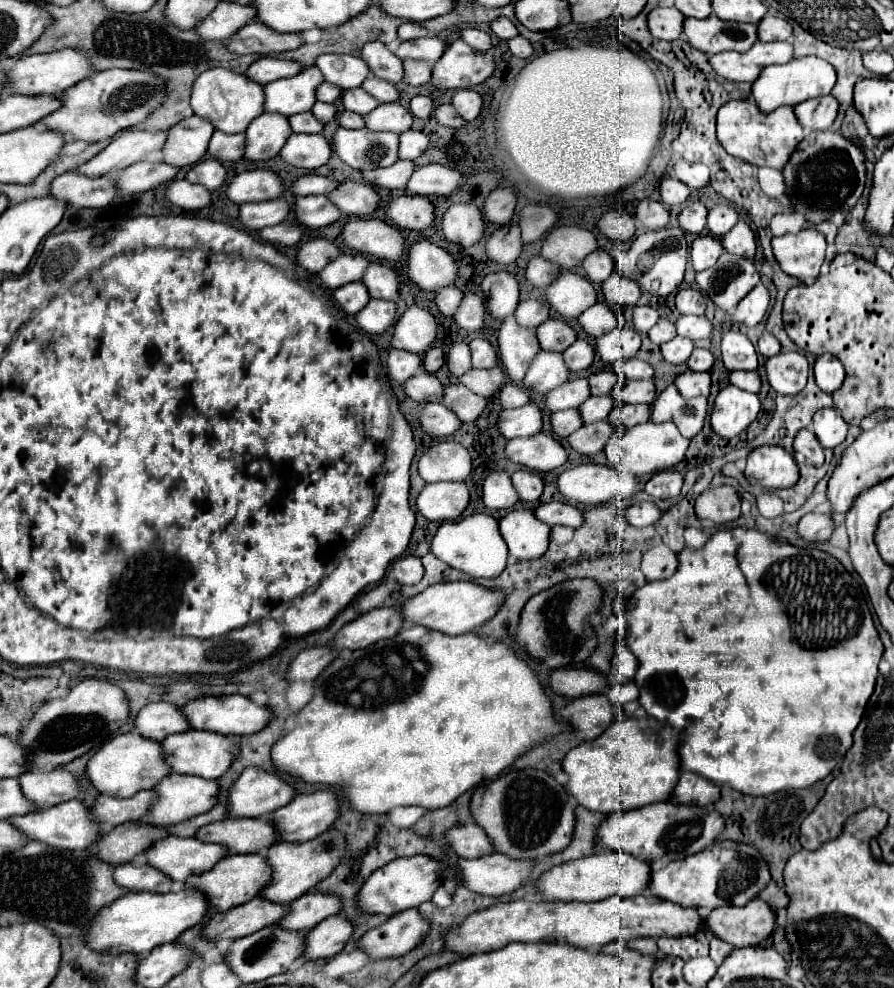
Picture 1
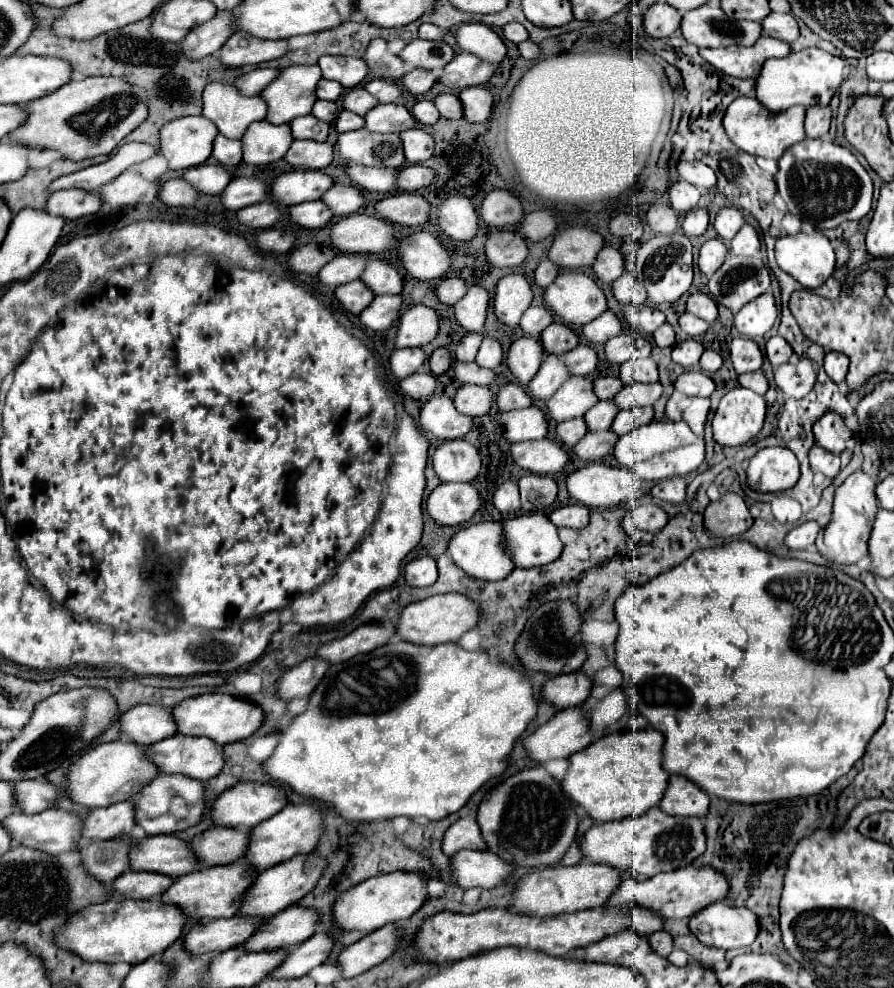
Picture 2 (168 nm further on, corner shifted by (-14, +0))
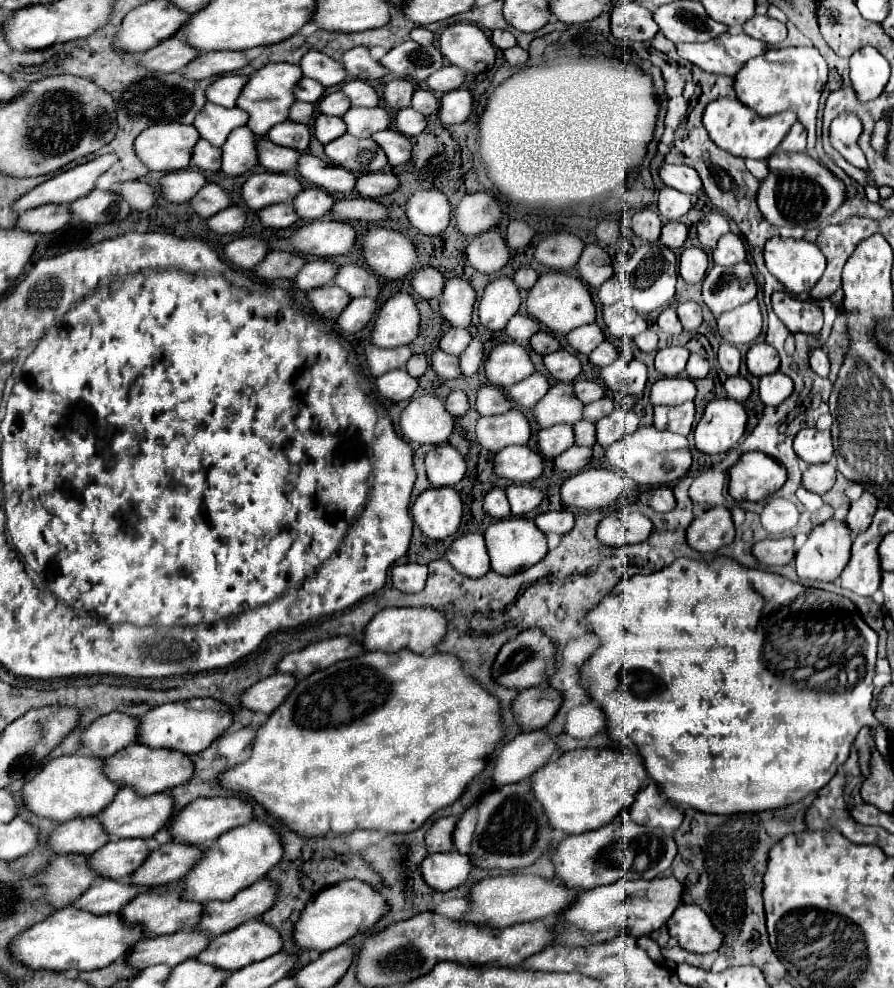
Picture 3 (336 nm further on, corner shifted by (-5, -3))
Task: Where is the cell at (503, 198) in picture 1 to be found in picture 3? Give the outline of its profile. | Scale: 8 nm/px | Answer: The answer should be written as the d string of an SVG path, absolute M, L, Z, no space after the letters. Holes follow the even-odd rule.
M476 192L476 194L466 194L456 210L456 226L462 234L470 236L470 234L482 234L486 230L490 230L492 226L496 226L502 218L502 210L498 206L498 202L484 192Z

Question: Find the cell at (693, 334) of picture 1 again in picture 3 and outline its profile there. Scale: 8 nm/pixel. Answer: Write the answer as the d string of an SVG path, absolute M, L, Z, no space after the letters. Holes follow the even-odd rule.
M666 308L666 310L658 316L658 326L660 326L662 332L674 334L674 336L678 336L678 334L684 330L682 324L680 324L680 320L678 320L678 316L676 316L676 312L674 312L674 308Z

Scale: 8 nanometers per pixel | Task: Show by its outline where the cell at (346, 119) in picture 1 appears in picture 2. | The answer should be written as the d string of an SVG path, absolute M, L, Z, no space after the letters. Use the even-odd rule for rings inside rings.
M341 111L335 119L335 129L339 133L345 133L345 131L355 131L355 129L361 129L363 127L363 119L351 111Z

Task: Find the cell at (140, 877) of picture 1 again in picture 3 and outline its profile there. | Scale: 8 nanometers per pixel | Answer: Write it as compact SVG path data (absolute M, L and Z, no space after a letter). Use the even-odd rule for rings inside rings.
M98 878L94 886L74 902L74 906L88 910L92 914L106 914L106 912L120 912L136 894L140 892L138 886L130 884L128 880L110 880Z

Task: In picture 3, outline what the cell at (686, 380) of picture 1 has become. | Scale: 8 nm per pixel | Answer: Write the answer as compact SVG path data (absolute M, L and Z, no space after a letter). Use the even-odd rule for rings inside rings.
M666 376L660 378L650 392L650 400L654 406L658 404L666 404L666 406L674 406L674 404L682 404L686 400L694 400L696 396L696 386L690 378L684 376Z

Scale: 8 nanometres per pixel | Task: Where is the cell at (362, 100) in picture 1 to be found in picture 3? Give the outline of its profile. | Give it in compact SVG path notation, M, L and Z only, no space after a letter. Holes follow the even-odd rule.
M342 90L328 94L326 98L320 100L320 112L328 116L344 116L350 110L350 102L346 100L346 94Z

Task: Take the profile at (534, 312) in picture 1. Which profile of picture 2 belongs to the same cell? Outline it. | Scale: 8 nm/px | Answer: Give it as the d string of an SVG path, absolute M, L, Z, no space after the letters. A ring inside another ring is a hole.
M531 305L523 317L521 317L521 323L519 327L523 329L525 335L531 335L531 337L537 337L545 327L549 327L553 323L553 313L545 307L535 307Z

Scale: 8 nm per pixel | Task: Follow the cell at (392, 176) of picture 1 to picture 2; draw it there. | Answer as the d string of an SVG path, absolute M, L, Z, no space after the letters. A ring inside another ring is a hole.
M347 165L345 173L363 191L389 193L391 185L395 185L397 169L379 169L379 167L363 167L363 165Z

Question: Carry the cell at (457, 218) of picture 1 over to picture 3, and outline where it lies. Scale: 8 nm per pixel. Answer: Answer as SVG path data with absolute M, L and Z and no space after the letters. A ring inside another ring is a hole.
M438 190L414 192L406 204L406 216L414 228L422 234L438 236L446 232L452 220L452 206L448 198Z

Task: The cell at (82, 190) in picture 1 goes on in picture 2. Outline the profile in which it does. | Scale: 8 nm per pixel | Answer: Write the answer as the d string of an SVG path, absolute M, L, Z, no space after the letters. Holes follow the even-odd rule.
M67 189L67 191L55 191L49 195L45 211L55 217L63 217L65 221L73 221L85 215L93 215L101 209L99 195L87 193L81 189Z

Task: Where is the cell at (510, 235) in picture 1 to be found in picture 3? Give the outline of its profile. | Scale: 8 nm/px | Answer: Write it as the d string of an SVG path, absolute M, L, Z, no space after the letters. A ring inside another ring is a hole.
M490 230L484 234L478 234L474 242L466 248L468 262L482 274L492 274L502 270L510 260L510 250L504 238Z

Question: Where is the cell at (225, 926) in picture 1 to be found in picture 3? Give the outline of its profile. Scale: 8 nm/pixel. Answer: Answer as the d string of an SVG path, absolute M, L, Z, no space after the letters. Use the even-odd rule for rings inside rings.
M194 928L178 930L168 936L142 938L126 956L126 960L138 970L154 964L168 964L174 968L190 958L196 958L206 944L210 944L210 938L202 936L202 932L194 932Z

